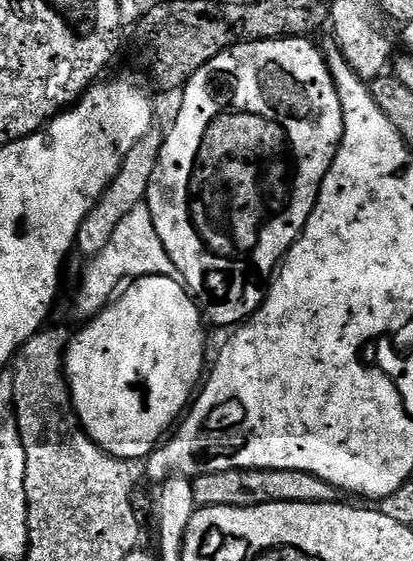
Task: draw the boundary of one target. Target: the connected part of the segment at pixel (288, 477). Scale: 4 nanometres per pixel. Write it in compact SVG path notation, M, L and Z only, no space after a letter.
M226 470L199 474L193 479L193 500L199 508L249 508L261 504L317 504L338 502L341 492L309 472L296 470Z

